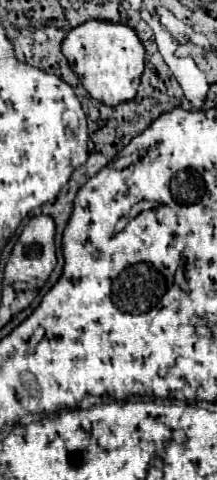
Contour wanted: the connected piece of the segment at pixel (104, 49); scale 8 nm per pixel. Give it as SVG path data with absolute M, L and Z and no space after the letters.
M89 20L67 34L61 50L71 70L95 100L105 102L107 106L117 106L135 98L145 70L145 46L131 26L109 20Z

